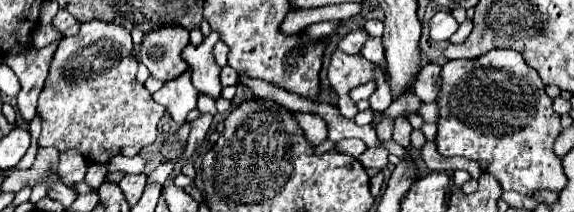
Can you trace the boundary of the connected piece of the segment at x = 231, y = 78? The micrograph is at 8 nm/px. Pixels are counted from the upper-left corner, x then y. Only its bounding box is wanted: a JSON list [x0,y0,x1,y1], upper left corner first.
[220,66,238,87]

